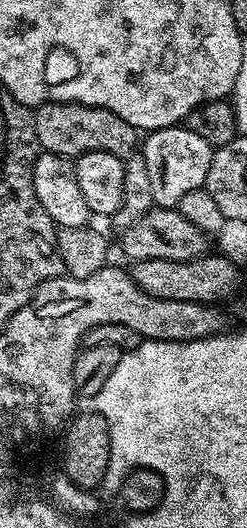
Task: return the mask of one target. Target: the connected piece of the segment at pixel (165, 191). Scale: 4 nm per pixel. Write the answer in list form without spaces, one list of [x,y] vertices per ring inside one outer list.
[[[171,125],[169,129],[151,130],[143,138],[142,154],[146,169],[150,173],[151,190],[154,206],[161,209],[175,209],[179,206],[182,195],[189,191],[204,188],[204,180],[210,171],[210,159],[214,150],[206,139],[194,135],[187,127]]]

